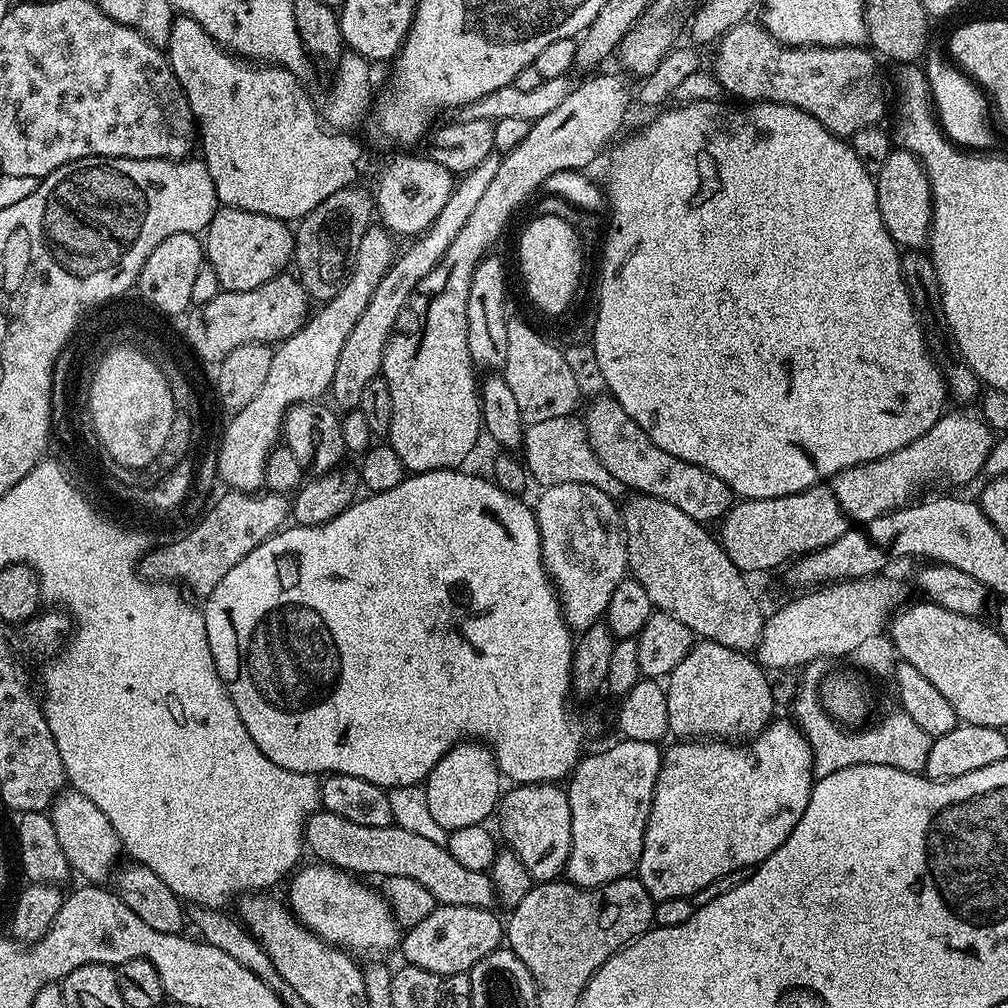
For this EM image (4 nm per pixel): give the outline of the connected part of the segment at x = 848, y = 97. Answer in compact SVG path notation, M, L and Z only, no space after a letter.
M745 22L734 26L725 36L720 37L715 48L716 57L712 60L710 71L721 84L723 91L728 96L729 94L737 96L740 99L737 101L765 100L775 104L794 106L818 118L818 122L822 122L826 130L830 130L841 138L850 138L858 130L879 125L880 119L884 116L884 84L880 81L880 68L876 65L877 57L867 47L792 48L773 38L763 24Z

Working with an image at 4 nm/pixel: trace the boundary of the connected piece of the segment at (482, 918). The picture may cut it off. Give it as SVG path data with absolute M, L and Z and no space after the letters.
M445 904L436 906L430 914L426 915L426 918L403 933L403 959L414 966L422 966L422 970L430 970L441 978L447 978L459 972L471 972L479 960L486 958L486 954L501 947L502 920L499 920L494 913L495 911L474 906L446 906Z

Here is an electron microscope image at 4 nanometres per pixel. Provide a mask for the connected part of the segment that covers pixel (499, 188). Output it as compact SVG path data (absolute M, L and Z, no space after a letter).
M596 76L593 80L577 83L572 93L555 110L550 110L550 114L527 125L528 133L508 153L500 156L498 174L494 174L494 179L490 181L490 186L486 186L486 191L470 218L466 218L466 226L458 230L458 238L450 242L450 250L442 254L438 266L434 266L434 270L430 270L430 274L422 278L409 298L408 306L401 314L392 337L386 342L380 367L380 375L386 386L390 386L390 398L394 401L394 418L390 422L386 440L392 445L394 454L402 458L409 473L459 469L463 465L460 463L475 450L480 436L482 440L478 380L477 377L472 377L474 365L466 342L466 298L470 298L470 278L478 262L489 255L491 248L488 247L503 234L504 227L523 206L527 196L535 197L552 174L587 169L587 164L594 163L596 155L617 139L616 131L624 124L628 103L634 100L633 93L628 93L628 84L623 80L625 77L620 76Z

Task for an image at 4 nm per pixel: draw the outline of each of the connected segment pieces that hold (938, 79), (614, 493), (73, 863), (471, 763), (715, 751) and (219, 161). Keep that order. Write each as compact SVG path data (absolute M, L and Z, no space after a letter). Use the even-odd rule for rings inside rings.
M929 47L924 55L924 69L927 74L928 88L932 95L933 107L937 114L937 121L943 129L945 135L957 147L966 150L986 150L994 140L990 122L988 120L988 112L990 116L990 104L984 90L967 73L961 72L953 63L950 63L943 54L943 51Z
M575 415L547 419L546 422L534 422L524 429L522 459L527 467L528 475L540 486L561 484L562 482L582 482L586 486L595 486L602 494L613 498L625 495L626 489L602 462L598 462L598 454L588 441L588 430L583 419ZM621 495L621 496L620 496Z
M65 790L56 797L50 809L54 834L58 834L58 843L62 845L62 854L66 854L66 862L73 873L85 876L85 881L100 886L104 879L113 875L114 869L121 863L122 849L118 830L110 826L110 818L86 798L79 790Z
M461 742L453 746L430 770L423 785L426 802L430 802L430 815L438 821L438 826L449 832L462 826L484 824L487 816L497 811L502 795L502 773L496 765L496 756L491 747L483 742Z
M773 719L757 736L751 737L747 742L725 742L723 740L709 740L707 738L692 738L687 742L672 742L669 748L663 749L658 770L658 782L654 786L654 798L650 806L650 818L646 822L646 834L642 842L642 858L638 869L638 878L642 886L652 895L653 901L666 898L689 898L702 890L702 886L710 886L718 878L730 874L739 868L755 869L756 865L764 863L766 858L774 854L790 838L790 834L796 831L798 818L806 814L806 810L812 803L812 786L814 773L812 770L812 751L806 742L806 738L796 727L791 719Z
M177 15L170 26L166 55L174 78L178 78L190 102L199 143L204 143L202 159L210 170L216 199L221 205L292 222L310 214L314 206L331 194L351 187L357 181L355 179L366 164L361 146L350 137L353 135L323 128L317 107L315 110L297 73L278 64L237 58L210 38L194 18L182 15Z

